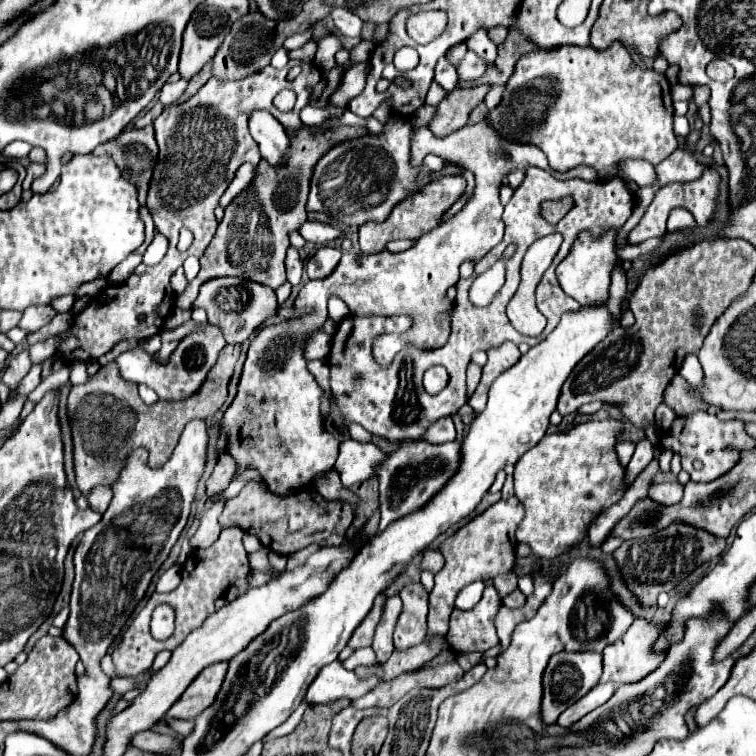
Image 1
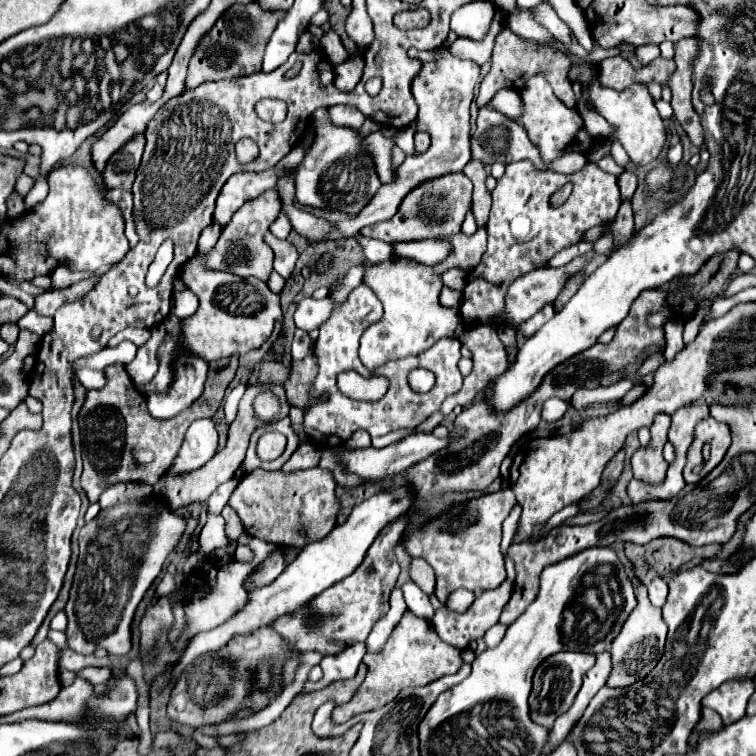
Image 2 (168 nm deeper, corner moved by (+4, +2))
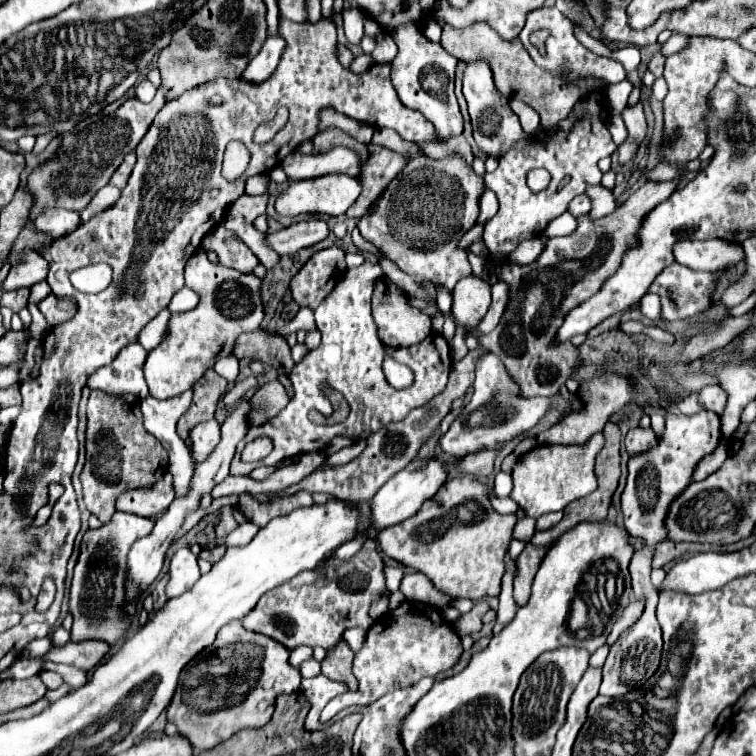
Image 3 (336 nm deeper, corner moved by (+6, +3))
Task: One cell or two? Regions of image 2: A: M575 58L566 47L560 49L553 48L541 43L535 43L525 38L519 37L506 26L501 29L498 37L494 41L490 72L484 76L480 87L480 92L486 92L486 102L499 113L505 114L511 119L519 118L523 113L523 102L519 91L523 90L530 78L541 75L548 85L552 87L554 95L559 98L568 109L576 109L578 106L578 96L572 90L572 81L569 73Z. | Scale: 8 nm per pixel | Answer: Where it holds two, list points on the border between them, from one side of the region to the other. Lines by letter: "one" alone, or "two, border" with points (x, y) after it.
A: two, border (518, 91), (516, 89), (501, 88), (491, 99)

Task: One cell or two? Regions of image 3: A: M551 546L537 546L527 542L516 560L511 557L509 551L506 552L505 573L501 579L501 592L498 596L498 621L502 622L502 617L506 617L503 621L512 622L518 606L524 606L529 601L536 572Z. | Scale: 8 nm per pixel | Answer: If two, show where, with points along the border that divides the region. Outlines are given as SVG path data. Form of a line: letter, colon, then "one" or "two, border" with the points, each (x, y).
A: two, border (515, 560), (516, 571), (513, 577), (512, 597), (519, 605)

